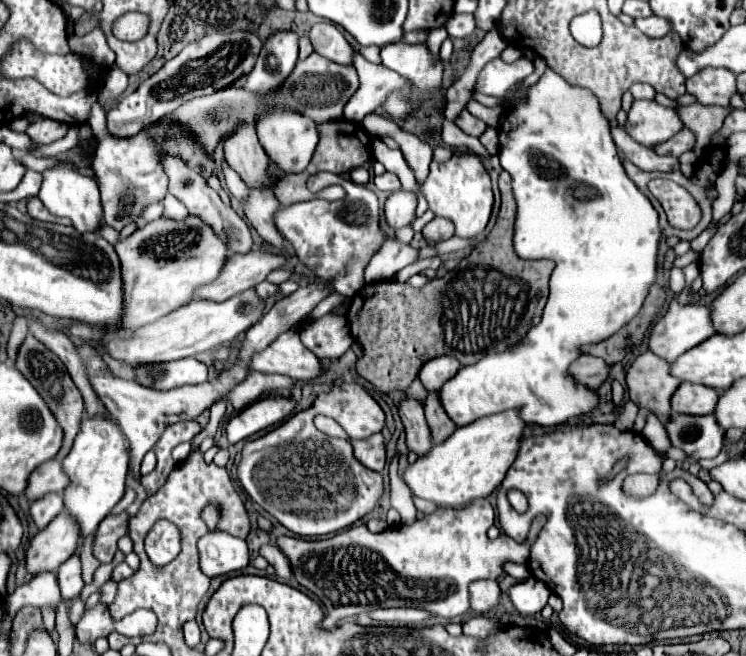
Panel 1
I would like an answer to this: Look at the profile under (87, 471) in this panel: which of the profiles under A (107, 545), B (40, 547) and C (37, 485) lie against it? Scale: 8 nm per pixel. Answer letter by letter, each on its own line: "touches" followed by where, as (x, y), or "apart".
A: touches (101, 522)
B: touches (76, 524)
C: touches (66, 476)

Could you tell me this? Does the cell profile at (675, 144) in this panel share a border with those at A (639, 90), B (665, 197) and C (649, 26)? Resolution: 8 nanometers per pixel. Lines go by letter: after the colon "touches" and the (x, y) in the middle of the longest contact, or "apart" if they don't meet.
A: apart
B: apart
C: apart

